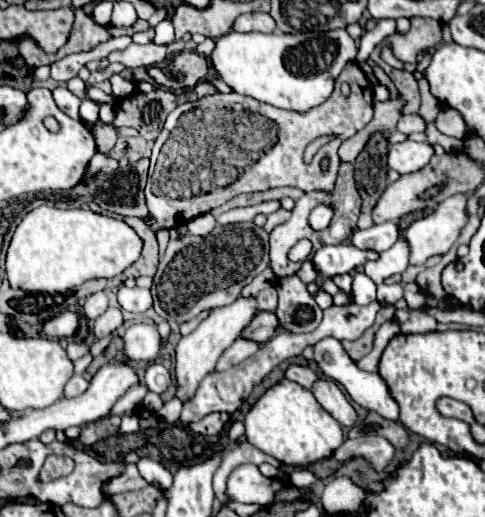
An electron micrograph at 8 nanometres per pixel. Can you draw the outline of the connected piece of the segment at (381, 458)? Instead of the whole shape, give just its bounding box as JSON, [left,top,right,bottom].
[334,434,394,472]

